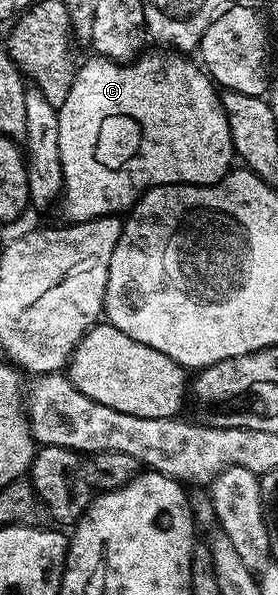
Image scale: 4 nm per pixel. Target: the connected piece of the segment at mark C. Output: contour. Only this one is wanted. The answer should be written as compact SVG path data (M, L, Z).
M177 51L160 52L162 53L143 52L141 56L129 63L109 61L106 57L94 55L91 56L91 61L86 61L83 65L81 62L77 66L72 91L68 91L68 99L64 99L64 103L58 108L63 191L60 206L62 205L63 211L66 212L67 222L94 220L110 214L125 214L146 190L153 189L156 185L215 185L231 172L230 158L232 161L236 154L230 138L230 124L222 110L222 98L215 82L197 64L194 66L189 56Z

